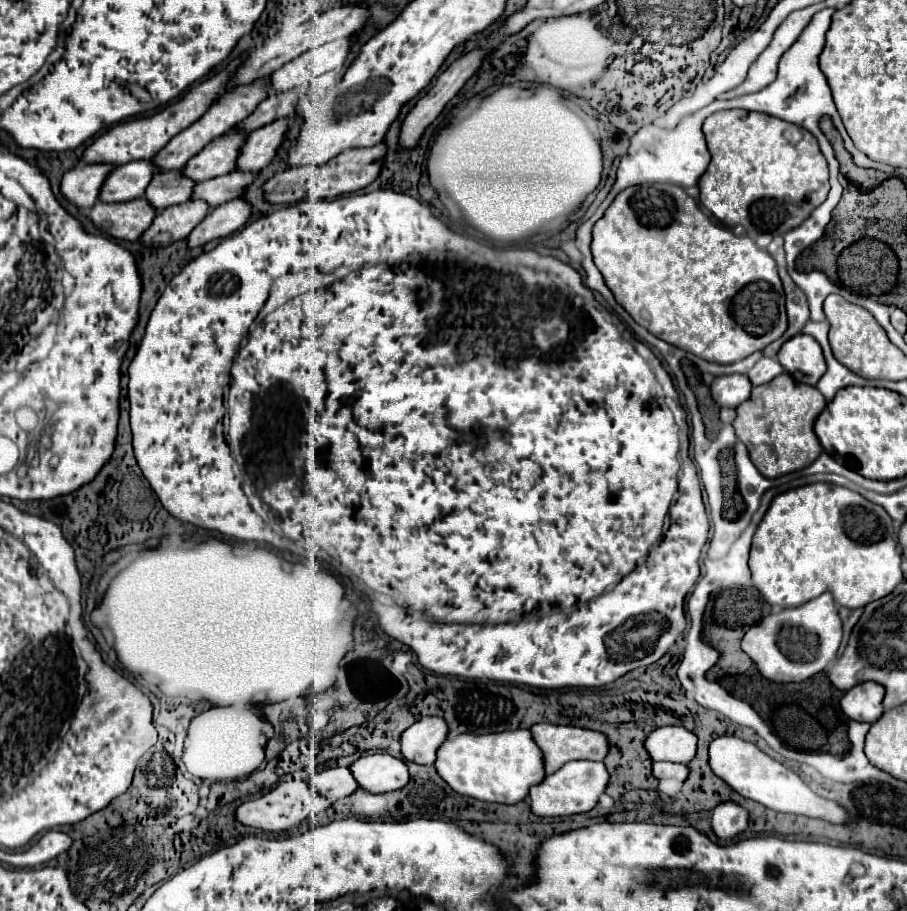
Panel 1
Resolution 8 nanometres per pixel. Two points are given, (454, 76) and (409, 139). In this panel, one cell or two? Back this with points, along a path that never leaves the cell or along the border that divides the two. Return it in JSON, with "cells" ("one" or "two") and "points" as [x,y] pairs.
{"cells":"one","points":[[427,106]]}

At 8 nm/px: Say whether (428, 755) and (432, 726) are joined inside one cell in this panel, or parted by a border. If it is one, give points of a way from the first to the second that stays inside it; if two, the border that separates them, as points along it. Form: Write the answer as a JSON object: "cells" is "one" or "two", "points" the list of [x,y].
{"cells":"one","points":[[429,741]]}

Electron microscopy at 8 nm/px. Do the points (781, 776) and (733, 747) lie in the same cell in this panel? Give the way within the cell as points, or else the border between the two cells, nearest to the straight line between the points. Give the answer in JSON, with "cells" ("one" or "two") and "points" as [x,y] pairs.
{"cells":"one","points":[[780,779]]}

